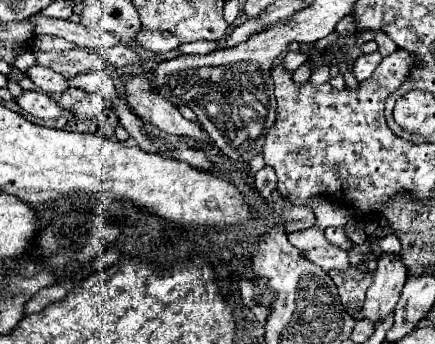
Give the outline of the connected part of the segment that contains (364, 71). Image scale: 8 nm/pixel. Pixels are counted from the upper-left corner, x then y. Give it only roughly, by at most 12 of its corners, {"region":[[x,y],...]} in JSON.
{"region":[[380,52],[362,54],[354,62],[358,82],[368,80],[382,62]]}

